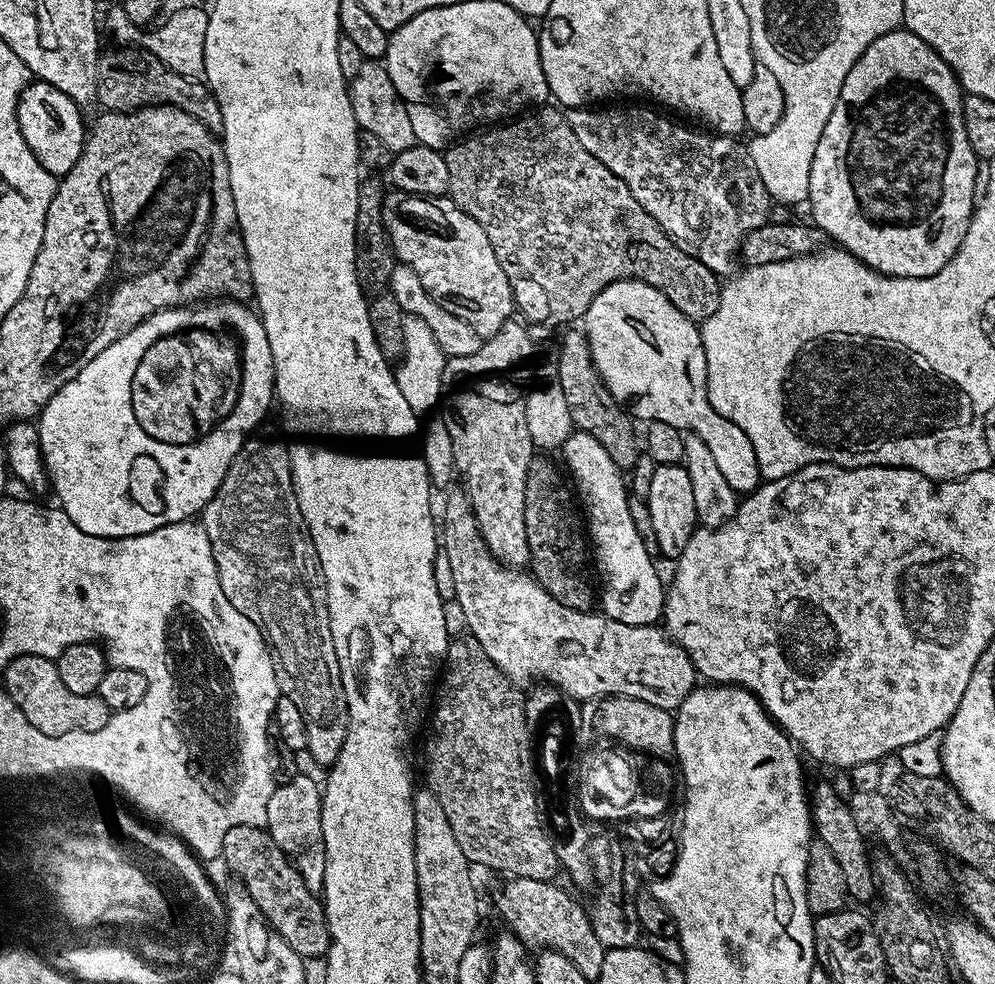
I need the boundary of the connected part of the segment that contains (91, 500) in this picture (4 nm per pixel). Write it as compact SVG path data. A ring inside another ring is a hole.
M216 298L211 302L200 302L195 306L167 308L144 320L134 330L130 330L118 342L106 346L90 366L82 366L82 370L44 408L40 409L38 427L40 431L40 446L44 467L50 488L56 491L60 499L59 507L82 530L91 536L106 538L122 538L150 534L167 524L177 524L183 520L199 517L214 494L222 486L234 458L244 447L244 441L253 435L252 432L264 420L268 407L274 404L274 377L272 375L272 355L270 342L266 342L266 330L259 315L247 303Z

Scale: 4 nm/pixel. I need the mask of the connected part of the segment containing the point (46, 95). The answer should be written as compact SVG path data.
M45 80L29 83L22 90L20 101L16 107L18 126L22 130L22 138L26 138L26 146L38 158L40 165L50 175L62 177L78 162L84 153L86 139L86 120L82 117L82 109L77 106L62 90L47 84Z

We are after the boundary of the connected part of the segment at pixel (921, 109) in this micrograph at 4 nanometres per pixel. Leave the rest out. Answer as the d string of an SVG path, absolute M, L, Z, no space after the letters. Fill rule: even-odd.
M907 30L887 32L886 34L882 34L882 38L870 42L870 46L866 46L866 50L862 54L862 58L858 58L858 62L852 67L850 74L846 74L846 82L842 82L842 90L838 94L838 102L826 122L826 130L822 130L822 138L818 138L818 150L814 150L814 162L810 166L810 186L808 187L807 199L807 203L809 205L812 204L811 223L815 227L822 229L825 237L829 241L835 242L841 248L845 248L850 255L862 261L867 268L873 268L874 271L880 272L883 276L912 278L913 276L933 276L934 274L938 274L938 270L942 266L946 266L946 262L950 262L950 258L954 258L956 249L964 237L966 222L972 219L972 213L974 211L974 196L972 200L972 163L974 163L974 157L970 142L964 139L964 98L965 93L962 91L960 82L956 79L956 74L952 68L929 44L922 42L922 38L918 38L913 32Z

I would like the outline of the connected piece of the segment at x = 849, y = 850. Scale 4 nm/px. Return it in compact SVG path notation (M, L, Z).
M820 784L810 792L810 807L812 809L812 826L814 829L815 839L826 842L826 846L830 846L830 854L834 854L834 859L838 861L838 866L842 869L842 874L846 878L846 890L849 897L853 901L857 900L860 904L871 905L878 896L878 884L874 879L874 864L870 859L870 852L868 856L868 848L866 845L866 837L858 830L857 823L854 822L854 814L849 808L849 801L843 796L840 797L834 789L828 784Z

